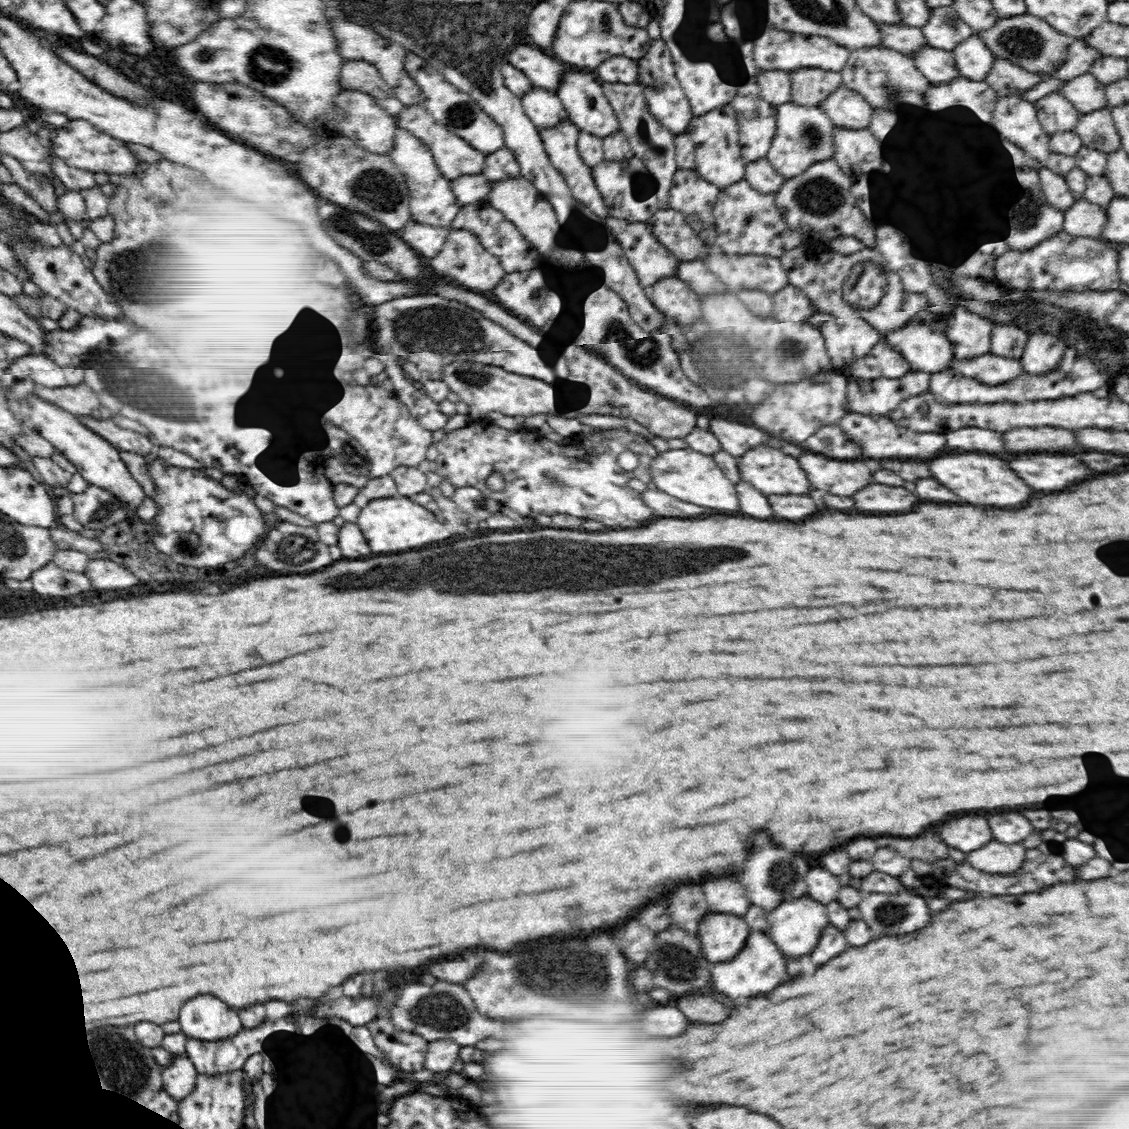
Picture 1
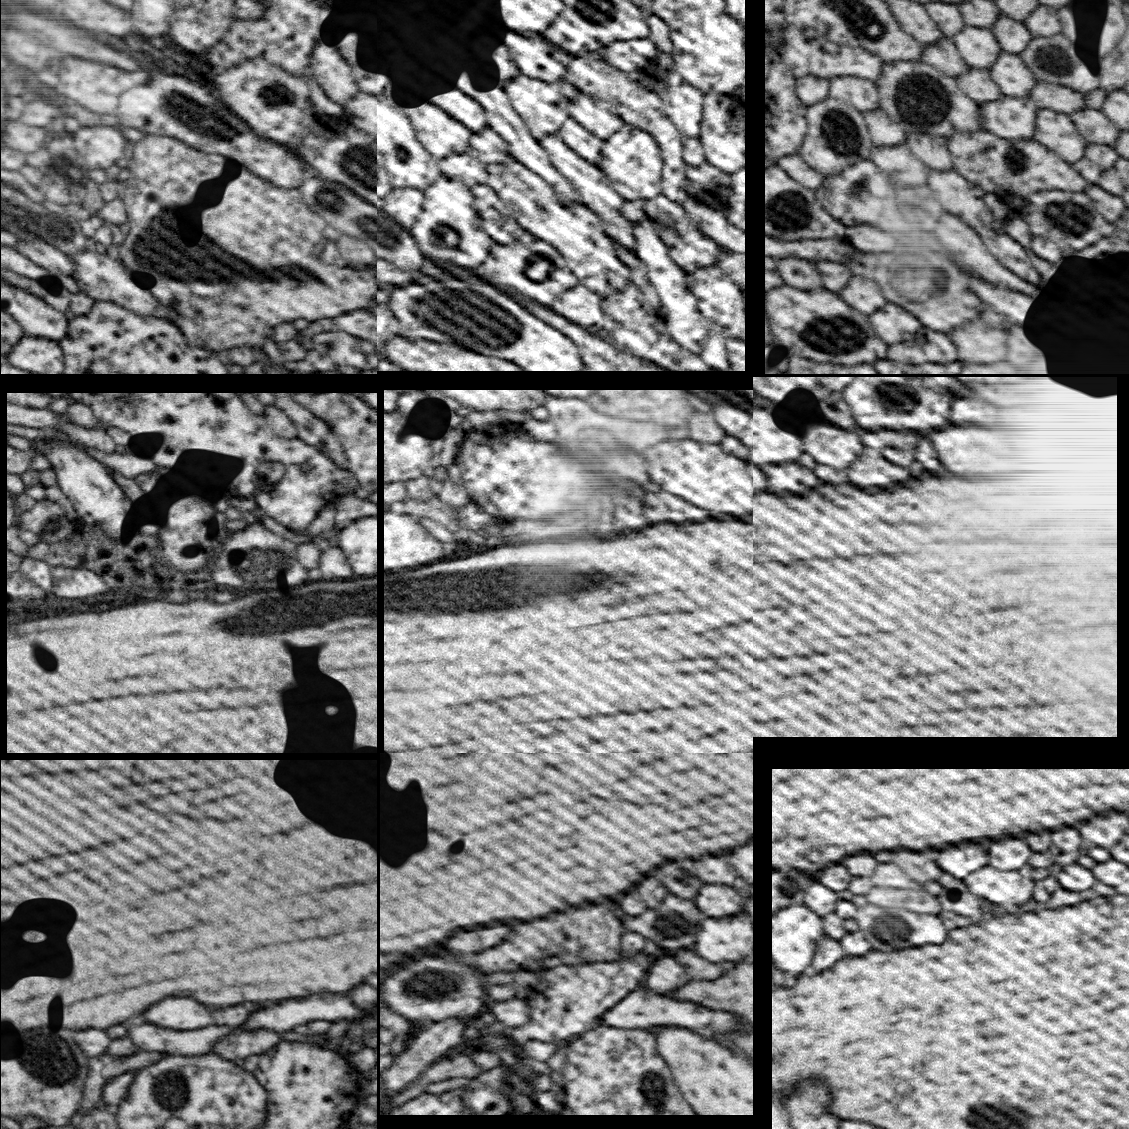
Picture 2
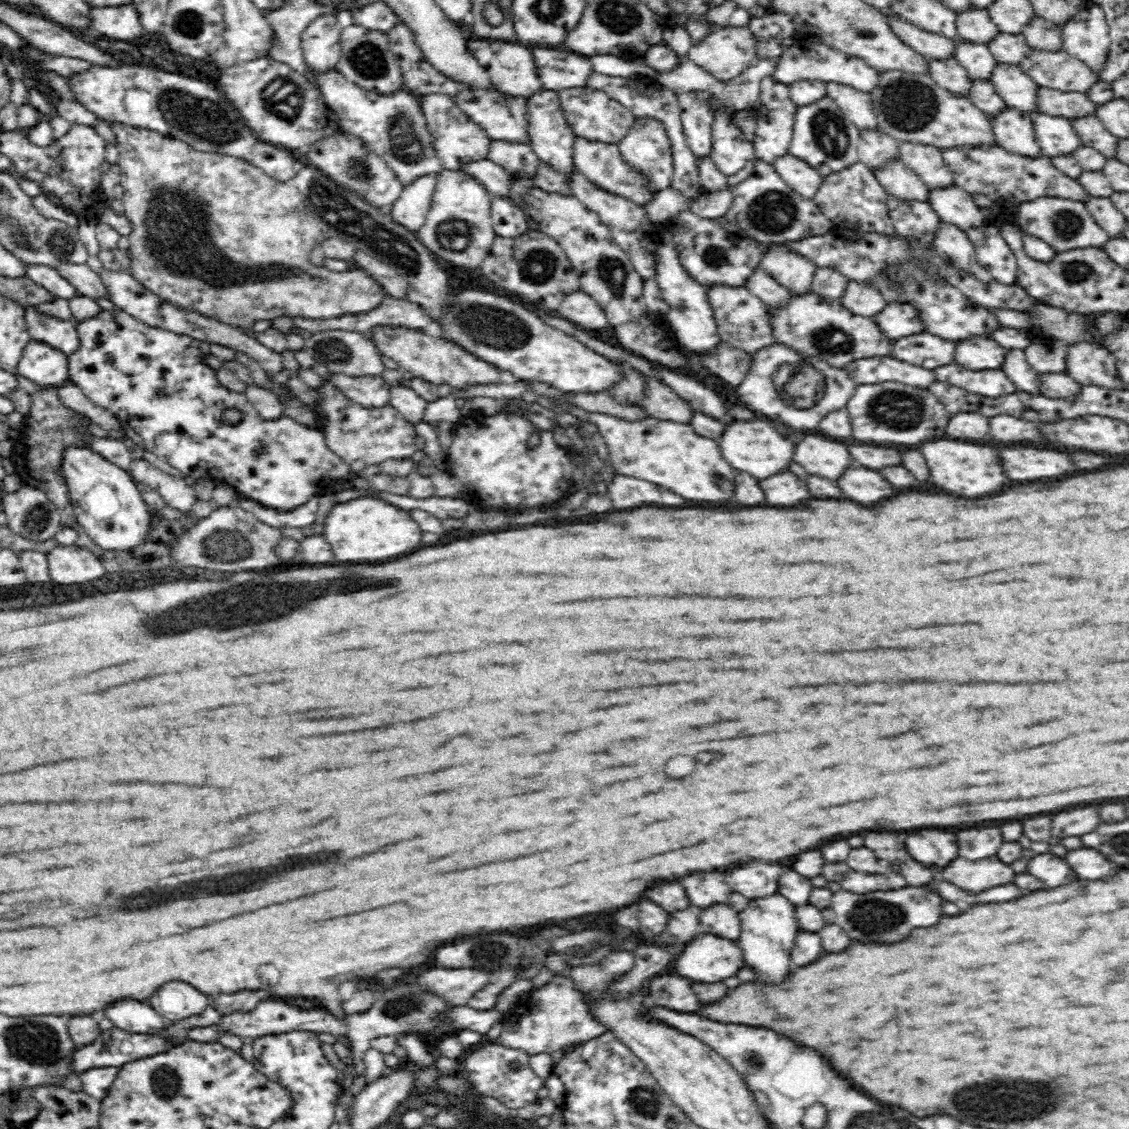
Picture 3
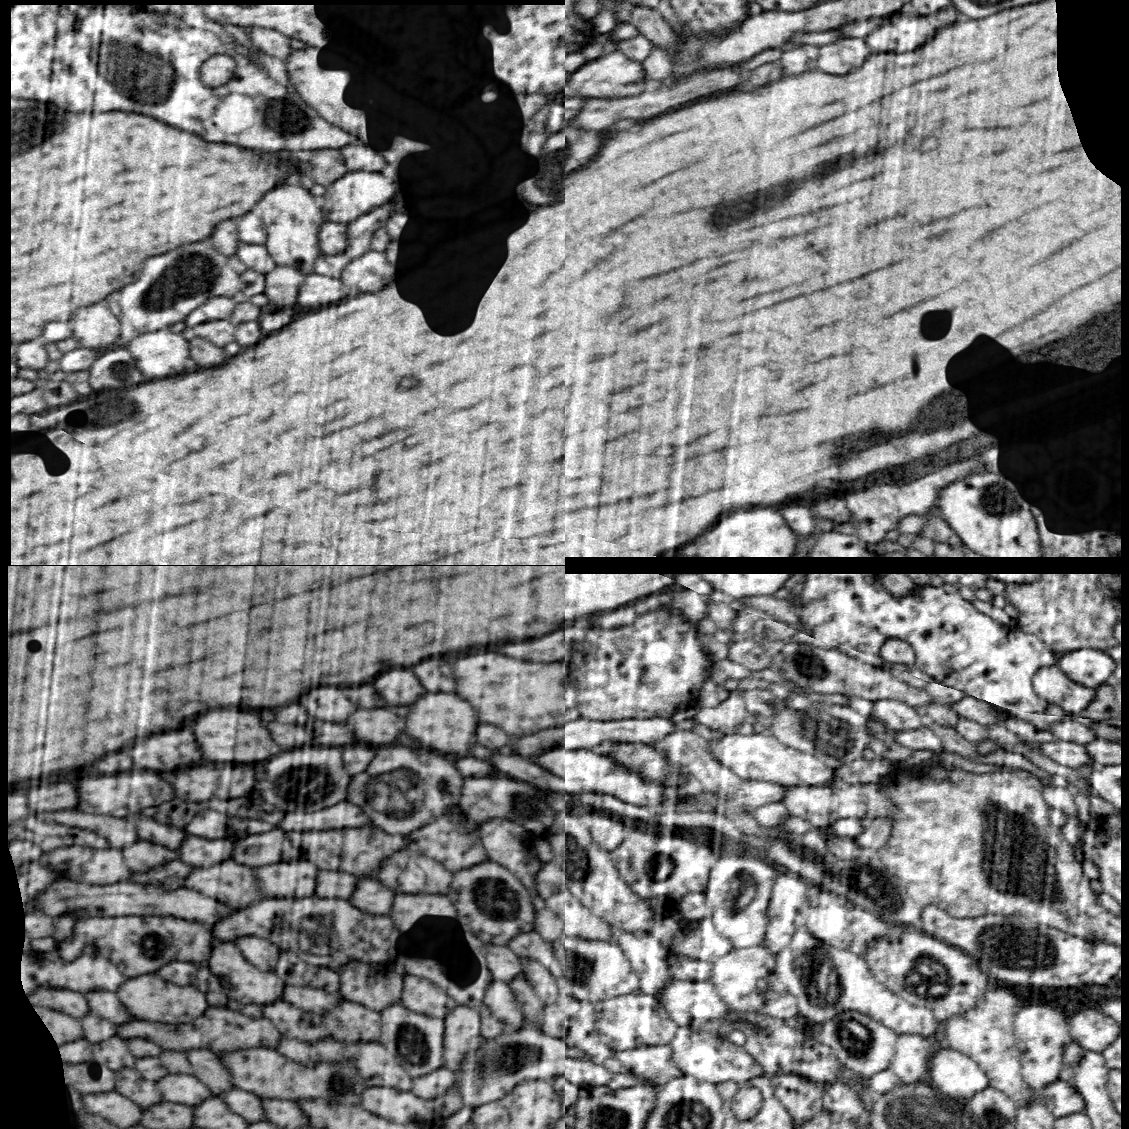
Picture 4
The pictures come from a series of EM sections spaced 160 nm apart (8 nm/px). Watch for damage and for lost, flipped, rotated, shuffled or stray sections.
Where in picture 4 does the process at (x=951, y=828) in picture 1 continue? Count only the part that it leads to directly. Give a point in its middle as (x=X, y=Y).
(x=160, y=352)

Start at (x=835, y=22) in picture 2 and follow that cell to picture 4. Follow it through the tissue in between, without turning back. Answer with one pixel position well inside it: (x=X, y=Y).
(x=356, y=1128)

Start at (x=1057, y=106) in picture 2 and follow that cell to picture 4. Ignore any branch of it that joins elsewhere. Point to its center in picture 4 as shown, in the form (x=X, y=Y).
(x=167, y=1115)

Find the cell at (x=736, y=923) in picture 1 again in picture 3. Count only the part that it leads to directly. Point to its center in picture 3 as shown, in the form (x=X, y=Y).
(x=721, y=921)

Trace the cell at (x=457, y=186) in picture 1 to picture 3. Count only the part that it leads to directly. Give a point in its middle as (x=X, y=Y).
(x=492, y=176)

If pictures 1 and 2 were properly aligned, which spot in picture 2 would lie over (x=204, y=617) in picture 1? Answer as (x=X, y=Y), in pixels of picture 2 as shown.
(x=176, y=634)

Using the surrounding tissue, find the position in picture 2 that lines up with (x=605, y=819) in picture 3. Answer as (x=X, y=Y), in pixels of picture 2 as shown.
(x=608, y=804)

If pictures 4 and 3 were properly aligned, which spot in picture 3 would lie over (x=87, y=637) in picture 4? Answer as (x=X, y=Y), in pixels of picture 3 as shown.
(x=1067, y=593)

